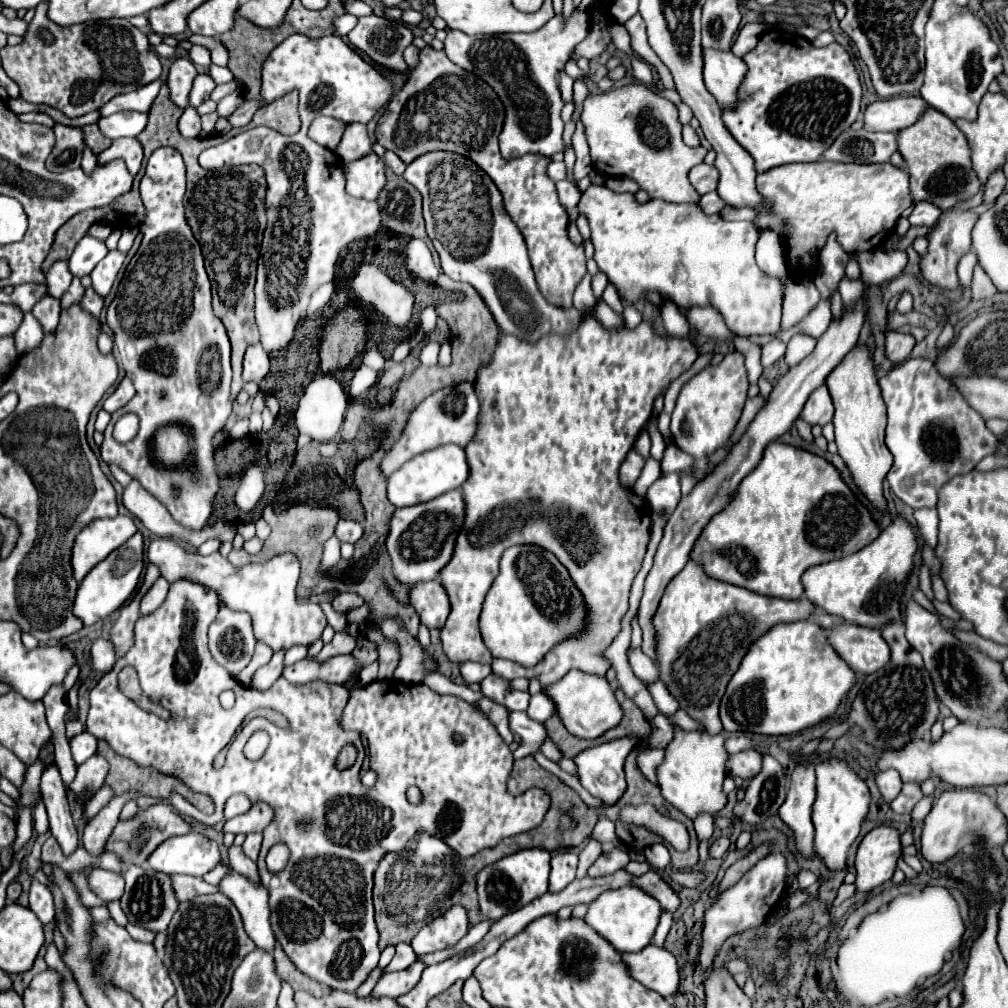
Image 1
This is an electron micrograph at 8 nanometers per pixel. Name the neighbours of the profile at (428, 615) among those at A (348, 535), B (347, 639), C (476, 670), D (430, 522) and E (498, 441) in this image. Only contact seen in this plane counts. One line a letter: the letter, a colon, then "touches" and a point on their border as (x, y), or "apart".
A: apart
B: apart
C: apart
D: touches (424, 581)
E: touches (449, 601)

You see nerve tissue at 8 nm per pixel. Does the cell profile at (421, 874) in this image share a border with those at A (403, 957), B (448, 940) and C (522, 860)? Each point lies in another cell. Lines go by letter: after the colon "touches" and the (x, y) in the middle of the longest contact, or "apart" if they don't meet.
A: touches (402, 942)
B: touches (441, 914)
C: touches (476, 875)

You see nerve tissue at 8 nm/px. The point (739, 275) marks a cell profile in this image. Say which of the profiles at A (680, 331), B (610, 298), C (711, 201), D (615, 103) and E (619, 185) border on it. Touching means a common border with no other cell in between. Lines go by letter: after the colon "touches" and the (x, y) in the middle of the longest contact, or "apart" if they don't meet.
A: touches (673, 302)
B: touches (617, 292)
C: touches (705, 212)
D: touches (673, 202)
E: touches (616, 191)

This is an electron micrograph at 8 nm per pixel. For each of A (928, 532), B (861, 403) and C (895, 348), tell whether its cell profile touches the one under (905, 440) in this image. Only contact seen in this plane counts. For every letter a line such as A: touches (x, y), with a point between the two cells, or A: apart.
A: touches (925, 508)
B: touches (885, 428)
C: touches (900, 363)

